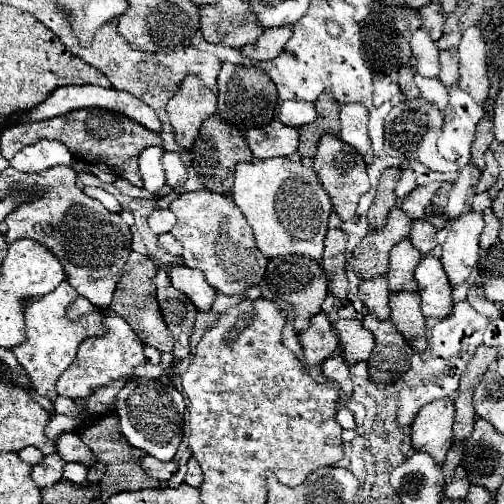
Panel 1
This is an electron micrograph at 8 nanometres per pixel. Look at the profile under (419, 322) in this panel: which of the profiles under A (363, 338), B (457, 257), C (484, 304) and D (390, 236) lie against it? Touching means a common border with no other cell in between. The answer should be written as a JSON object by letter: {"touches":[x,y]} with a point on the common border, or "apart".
{"A":"apart","B":"apart","C":"apart","D":"apart"}

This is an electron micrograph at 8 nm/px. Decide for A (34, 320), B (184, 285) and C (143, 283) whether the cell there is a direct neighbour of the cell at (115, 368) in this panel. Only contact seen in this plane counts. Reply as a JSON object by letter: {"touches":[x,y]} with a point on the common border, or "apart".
{"A":{"touches":[77,350]},"B":"apart","C":{"touches":[128,324]}}

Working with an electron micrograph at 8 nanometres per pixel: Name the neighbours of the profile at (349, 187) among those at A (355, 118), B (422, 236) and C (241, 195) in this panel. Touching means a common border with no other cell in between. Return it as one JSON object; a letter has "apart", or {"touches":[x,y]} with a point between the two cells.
{"A":{"touches":[352,147]},"B":"apart","C":{"touches":[322,185]}}

